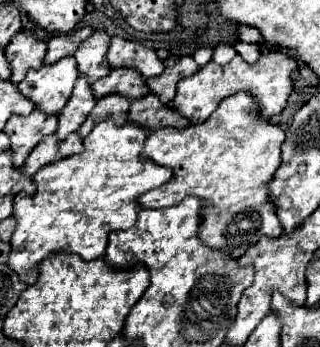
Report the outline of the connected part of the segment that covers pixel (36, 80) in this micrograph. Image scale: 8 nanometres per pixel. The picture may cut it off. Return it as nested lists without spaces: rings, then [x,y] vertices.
[[[69,56],[51,66],[45,64],[39,70],[29,70],[17,88],[35,104],[37,110],[45,114],[59,114],[69,100],[77,76],[77,64],[73,62],[73,56]]]

